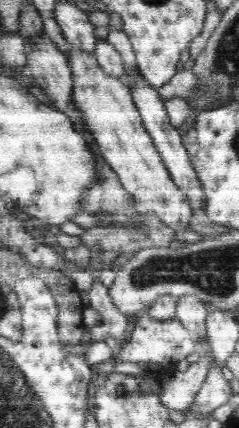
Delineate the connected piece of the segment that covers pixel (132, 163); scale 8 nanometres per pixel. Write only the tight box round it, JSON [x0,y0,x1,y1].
[66,45,194,231]

